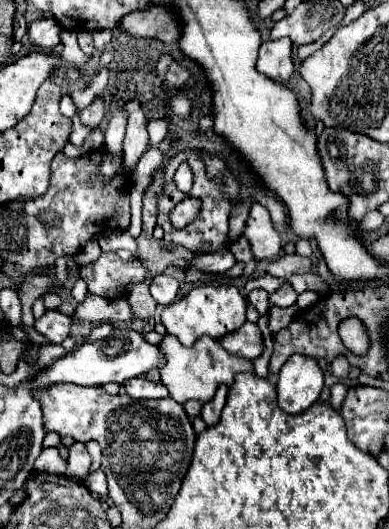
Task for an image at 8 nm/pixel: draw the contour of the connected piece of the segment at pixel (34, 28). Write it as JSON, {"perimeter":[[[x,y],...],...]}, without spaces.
{"perimeter":[[[40,19],[30,23],[28,27],[28,39],[42,49],[52,49],[60,43],[60,31],[62,27],[58,25],[56,19]]]}

